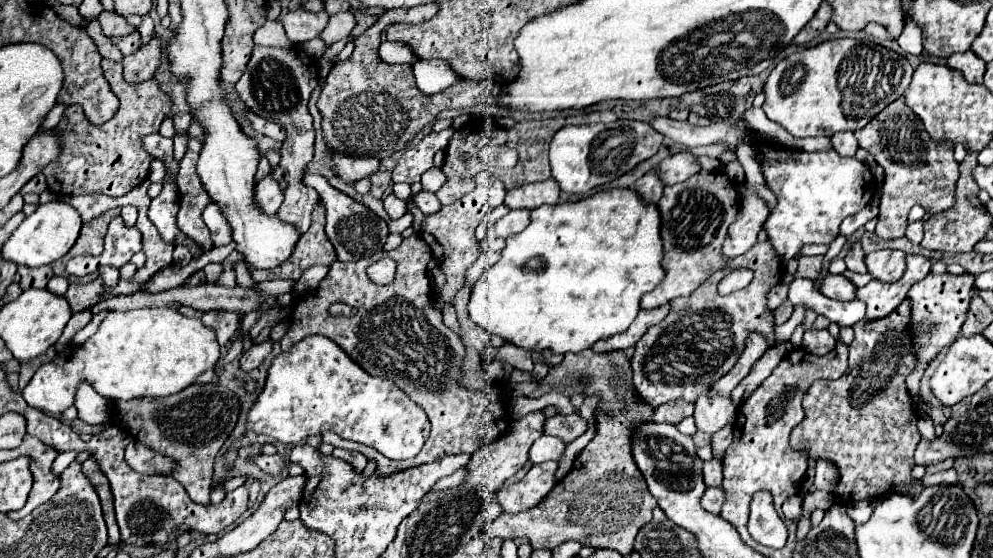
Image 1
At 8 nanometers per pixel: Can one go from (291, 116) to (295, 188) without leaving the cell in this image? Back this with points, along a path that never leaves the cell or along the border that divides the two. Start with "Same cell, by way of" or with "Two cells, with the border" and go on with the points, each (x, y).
Same cell, by way of (298, 151)

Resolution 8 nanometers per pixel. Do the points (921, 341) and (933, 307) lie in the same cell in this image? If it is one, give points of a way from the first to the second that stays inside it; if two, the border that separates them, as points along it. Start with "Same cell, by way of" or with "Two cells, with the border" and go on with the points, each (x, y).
Same cell, by way of (931, 318)

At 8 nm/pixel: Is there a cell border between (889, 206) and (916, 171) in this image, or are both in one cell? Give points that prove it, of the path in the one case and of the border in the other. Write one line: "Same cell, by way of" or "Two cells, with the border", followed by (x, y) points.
Same cell, by way of (912, 186)

